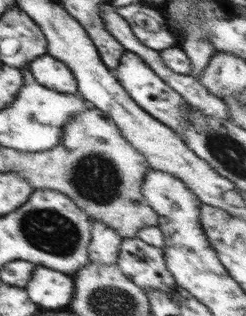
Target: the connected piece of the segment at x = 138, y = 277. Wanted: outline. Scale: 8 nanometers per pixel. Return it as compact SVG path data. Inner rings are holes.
M122 238L115 264L141 289L161 290L161 293L177 289L177 283L166 267L164 248L153 247L142 239Z

